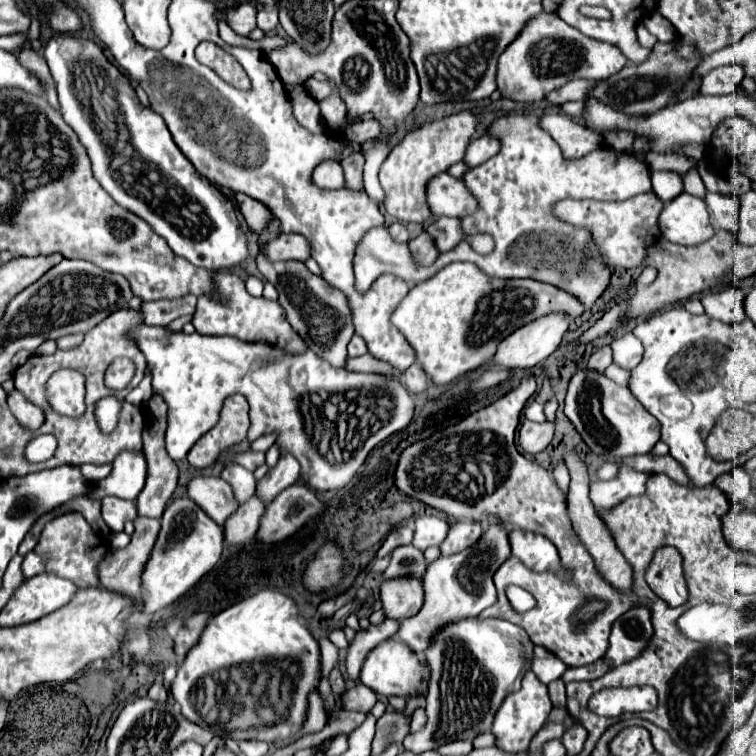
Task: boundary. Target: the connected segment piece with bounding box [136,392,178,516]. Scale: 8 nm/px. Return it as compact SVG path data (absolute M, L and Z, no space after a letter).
M154 392L150 402L148 402L148 410L154 416L152 424L146 426L144 434L142 434L142 442L144 442L144 458L148 464L148 474L146 474L146 486L142 490L142 494L136 498L136 508L138 508L138 516L162 516L166 502L170 500L170 496L176 490L178 484L178 466L174 464L172 458L168 458L168 452L164 448L164 432L166 432L166 402L164 398Z

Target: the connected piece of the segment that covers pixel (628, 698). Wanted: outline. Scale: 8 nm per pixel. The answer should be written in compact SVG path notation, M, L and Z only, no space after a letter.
M634 686L634 688L608 688L594 694L588 702L588 710L596 716L614 718L620 714L644 712L652 710L658 702L656 690L650 686Z

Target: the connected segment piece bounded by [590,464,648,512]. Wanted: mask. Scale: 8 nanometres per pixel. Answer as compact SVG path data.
M622 464L616 478L612 478L608 482L596 480L590 484L590 500L592 500L594 508L598 508L598 512L600 512L600 510L620 504L624 498L644 494L646 482L648 482L648 474Z

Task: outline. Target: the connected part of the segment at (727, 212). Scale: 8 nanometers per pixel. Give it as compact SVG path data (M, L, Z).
M706 192L704 202L708 206L710 218L714 222L714 226L718 228L726 228L730 232L738 230L738 218L736 218L736 210L738 210L738 198L732 194L716 194L716 192Z

